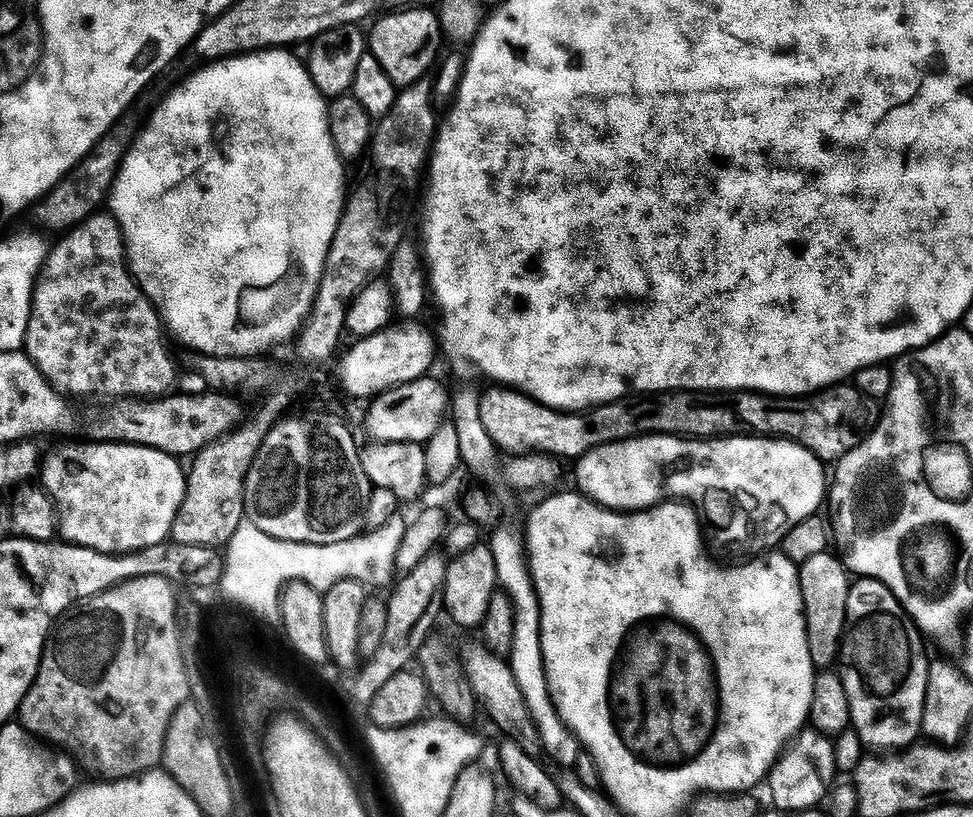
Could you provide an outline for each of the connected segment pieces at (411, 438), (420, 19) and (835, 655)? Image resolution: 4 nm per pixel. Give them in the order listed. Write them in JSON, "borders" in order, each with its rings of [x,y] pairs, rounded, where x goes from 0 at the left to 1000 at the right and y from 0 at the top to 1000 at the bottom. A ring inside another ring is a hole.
{"borders":[[[[443,459],[435,460],[433,465],[425,465],[410,470],[407,475],[402,475],[399,480],[385,486],[381,491],[382,501],[378,504],[378,529],[383,540],[393,542],[409,542],[409,543],[433,543],[439,541],[444,532],[450,526],[452,519],[457,518],[458,510],[462,504],[462,480],[458,474],[455,475],[450,466],[444,465]]],[[[419,10],[416,15],[403,15],[383,32],[382,44],[380,39],[376,54],[380,67],[388,71],[393,86],[401,91],[401,100],[405,100],[408,109],[422,109],[437,97],[449,77],[448,67],[452,64],[452,54],[454,55],[452,21],[445,11],[443,15],[440,10]]],[[[854,674],[837,678],[830,687],[821,692],[822,721],[826,733],[826,755],[830,767],[832,805],[840,820],[851,820],[863,805],[863,787],[867,783],[867,771],[872,767],[872,733],[877,711],[868,687],[854,681]]]]}

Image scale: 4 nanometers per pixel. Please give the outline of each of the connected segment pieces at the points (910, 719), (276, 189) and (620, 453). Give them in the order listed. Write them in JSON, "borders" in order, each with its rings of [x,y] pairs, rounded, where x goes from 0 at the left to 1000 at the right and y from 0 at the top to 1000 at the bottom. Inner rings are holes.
{"borders":[[[[864,816],[861,825],[869,840],[869,854],[874,854],[874,874],[876,875],[876,891],[884,900],[886,909],[896,918],[925,918],[929,914],[938,912],[946,898],[949,887],[950,860],[952,859],[953,847],[953,821],[934,820],[929,826],[929,847],[921,854],[933,854],[933,859],[919,859],[919,864],[909,864],[900,879],[900,859],[892,857],[884,842],[884,832],[878,825],[878,820]],[[900,879],[900,889],[898,889]]],[[[266,61],[258,66],[244,67],[235,72],[223,73],[208,82],[207,88],[201,88],[194,95],[190,103],[185,103],[173,119],[170,120],[169,127],[160,132],[160,138],[152,147],[152,153],[148,157],[148,163],[141,171],[135,173],[132,188],[127,197],[123,200],[123,208],[119,212],[119,222],[115,225],[113,246],[115,255],[113,263],[123,274],[123,284],[127,289],[127,307],[129,310],[129,322],[137,338],[140,339],[141,348],[156,368],[161,382],[166,384],[168,395],[172,405],[177,406],[190,421],[190,427],[198,432],[206,432],[212,436],[223,436],[230,439],[249,439],[251,437],[266,437],[268,433],[275,433],[280,425],[288,416],[288,338],[292,338],[292,372],[298,375],[303,367],[308,367],[308,372],[317,372],[317,367],[325,367],[328,357],[329,346],[332,343],[333,327],[336,326],[336,311],[343,296],[344,283],[347,282],[349,266],[354,262],[356,248],[356,233],[354,235],[354,206],[355,197],[350,196],[349,190],[343,184],[343,174],[339,169],[339,154],[337,153],[337,130],[338,124],[323,105],[323,100],[317,93],[314,78],[305,73],[296,61]],[[308,348],[308,357],[301,355],[301,350]]],[[[656,534],[650,539],[634,539],[629,543],[619,543],[613,548],[606,548],[601,558],[595,559],[592,567],[592,592],[599,606],[612,617],[637,617],[640,622],[654,622],[654,617],[666,617],[670,612],[678,612],[678,607],[699,607],[699,602],[711,602],[719,592],[740,592],[740,597],[765,597],[765,602],[773,602],[777,607],[785,607],[785,612],[798,612],[798,617],[806,617],[810,622],[810,632],[818,632],[822,636],[840,630],[847,617],[847,602],[852,601],[853,588],[847,584],[848,569],[836,553],[828,551],[823,543],[817,543],[814,539],[790,536],[787,534],[745,534],[743,536],[704,536],[702,534]]]]}

